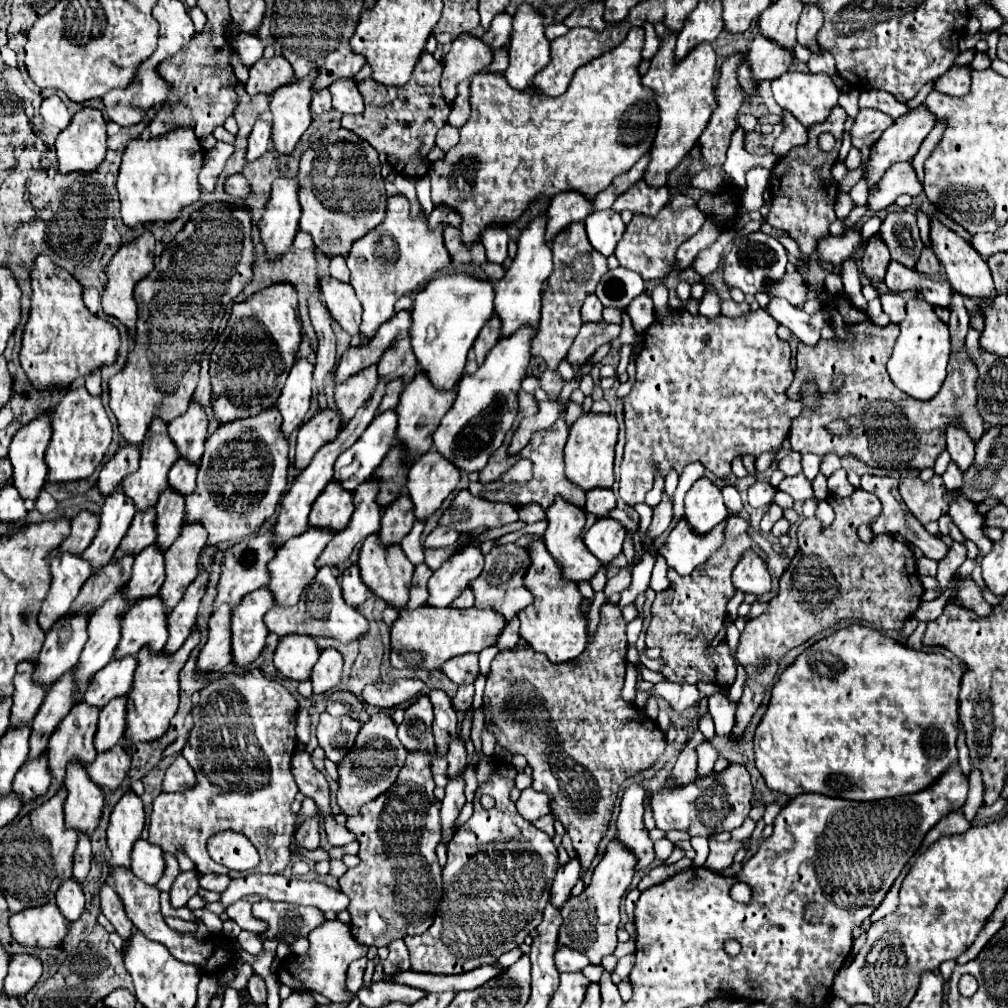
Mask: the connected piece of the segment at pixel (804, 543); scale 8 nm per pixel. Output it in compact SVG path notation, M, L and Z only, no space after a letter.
M858 488L848 498L840 498L840 496L830 494L828 504L836 512L834 522L824 528L818 518L806 518L798 526L798 550L792 558L788 570L780 578L778 594L768 602L768 608L762 616L746 622L746 628L740 636L738 660L746 668L748 680L746 680L746 688L744 688L744 694L740 698L740 706L736 712L736 726L734 726L736 736L740 736L744 732L752 714L760 706L764 690L768 686L766 680L772 682L776 668L778 668L778 660L790 648L806 642L808 638L812 638L818 632L830 632L832 634L832 632L836 632L844 626L850 626L850 624L872 626L876 630L900 630L902 620L910 618L920 604L920 596L922 596L924 588L922 588L920 578L916 574L912 550L906 544L890 538L888 534L877 535L870 542L864 542L858 536L858 506L880 506L880 500L876 496L864 492L862 488Z

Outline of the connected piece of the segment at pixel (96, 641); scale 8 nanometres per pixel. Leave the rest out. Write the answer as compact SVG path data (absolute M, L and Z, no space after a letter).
M122 588L88 622L90 638L82 650L78 670L76 670L76 682L80 688L80 696L76 700L82 700L86 684L94 676L94 672L104 668L112 660L116 644L120 642L120 620L124 618L126 606L128 600L124 600L124 588Z

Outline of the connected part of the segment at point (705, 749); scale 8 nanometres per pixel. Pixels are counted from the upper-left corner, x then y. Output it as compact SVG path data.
M710 742L700 746L698 748L698 776L710 774L712 768L714 768L716 758L718 758L718 752L716 752L716 748Z

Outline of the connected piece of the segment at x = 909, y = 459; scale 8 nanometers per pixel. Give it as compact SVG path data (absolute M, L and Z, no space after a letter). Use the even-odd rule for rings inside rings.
M844 296L830 298L822 308L828 312L836 336L832 340L820 340L816 348L798 344L796 372L786 394L790 400L798 400L800 384L808 378L814 378L820 386L820 392L828 396L826 408L820 408L812 414L804 410L800 416L792 420L788 436L792 450L798 450L802 454L812 452L820 456L834 452L838 456L856 456L868 466L922 470L934 466L936 456L946 448L944 432L948 422L962 420L972 440L980 440L984 426L980 420L976 396L976 366L972 364L972 358L966 354L966 346L950 352L948 376L940 392L932 400L912 400L892 384L886 372L886 362L892 354L892 346L898 336L898 326L876 326L862 310L854 308ZM836 316L858 316L858 322L850 324L842 318L836 320ZM836 374L844 376L844 384L838 392L832 390L832 378ZM836 418L846 418L850 422L852 432L846 438L834 436L824 428L826 422L832 422Z

